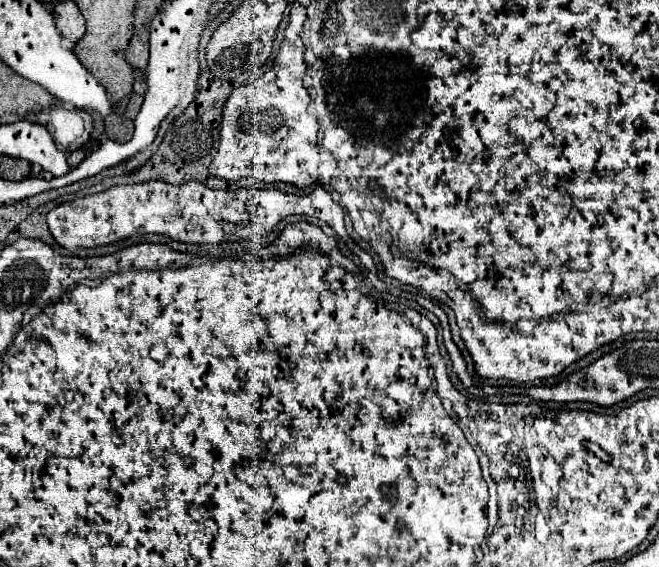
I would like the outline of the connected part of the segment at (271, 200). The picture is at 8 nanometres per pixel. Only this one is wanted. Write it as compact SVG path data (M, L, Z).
M164 181L116 185L104 193L80 197L70 203L58 205L48 213L48 227L56 243L68 251L104 247L130 235L142 233L160 233L174 241L192 245L216 245L224 241L236 241L242 237L264 237L272 233L274 227L288 215L306 215L322 219L342 239L348 239L342 207L322 187L316 187L310 195L300 197L292 193L272 189L266 191L254 187L238 189L236 193L212 191L196 181L184 183L180 187L168 185Z

